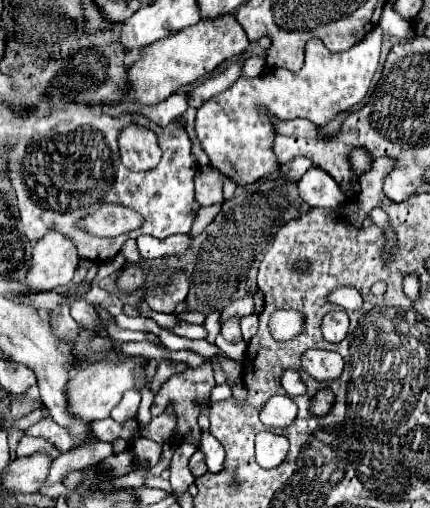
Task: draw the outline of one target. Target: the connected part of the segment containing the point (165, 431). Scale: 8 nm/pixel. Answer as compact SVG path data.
M168 408L168 410L164 410L164 414L152 418L150 424L139 426L139 434L141 437L150 438L150 440L162 444L172 436L174 426L176 426L176 418L174 418L172 408Z

